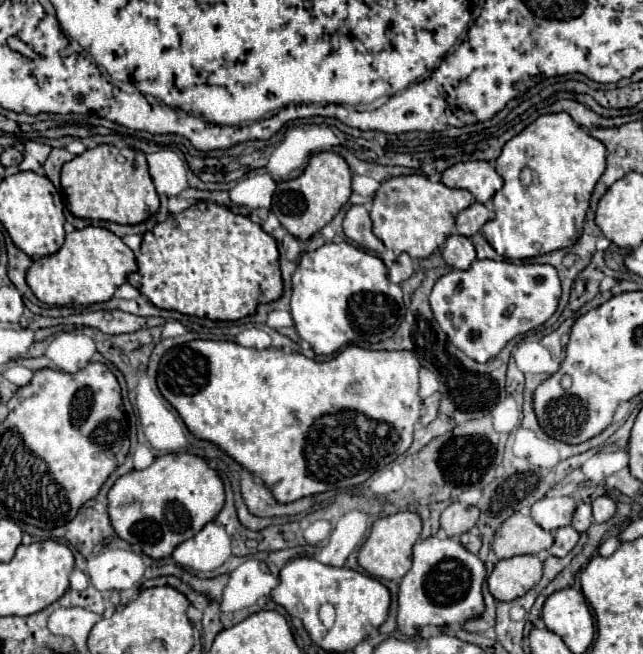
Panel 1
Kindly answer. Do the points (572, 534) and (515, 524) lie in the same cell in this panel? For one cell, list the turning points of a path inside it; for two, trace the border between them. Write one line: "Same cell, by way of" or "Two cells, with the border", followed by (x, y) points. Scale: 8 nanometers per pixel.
Two cells, with the border (548, 550), (554, 544), (553, 532)

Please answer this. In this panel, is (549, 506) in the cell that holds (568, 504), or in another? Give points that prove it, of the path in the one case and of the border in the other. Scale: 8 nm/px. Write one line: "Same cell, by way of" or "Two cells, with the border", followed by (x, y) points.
Same cell, by way of (558, 502)

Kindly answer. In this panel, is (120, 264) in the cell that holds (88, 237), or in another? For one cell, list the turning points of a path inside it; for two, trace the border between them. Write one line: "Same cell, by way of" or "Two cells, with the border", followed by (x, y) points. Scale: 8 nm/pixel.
Same cell, by way of (102, 251)

